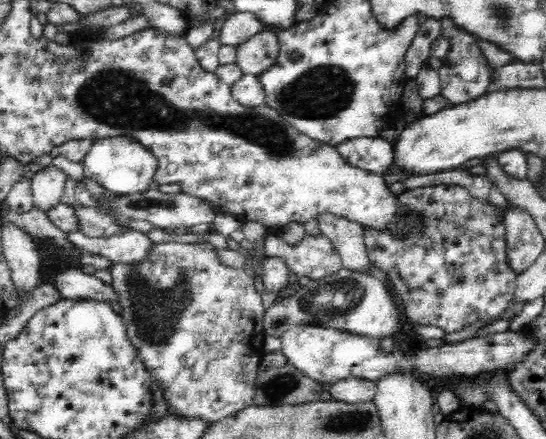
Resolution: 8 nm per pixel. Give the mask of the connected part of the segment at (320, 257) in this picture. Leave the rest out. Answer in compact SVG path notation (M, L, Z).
M267 234L264 237L264 253L267 258L280 257L292 273L298 277L308 276L311 280L322 279L342 268L335 247L324 234L318 237L306 234L296 247L290 247L280 236Z

